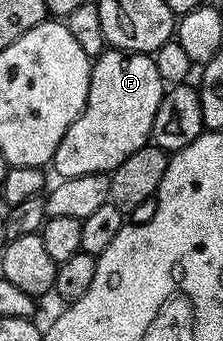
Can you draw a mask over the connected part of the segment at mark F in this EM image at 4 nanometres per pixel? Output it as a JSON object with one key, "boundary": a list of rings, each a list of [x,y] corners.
{"boundary":[[[106,48],[89,70],[87,103],[79,119],[67,127],[67,135],[63,135],[53,156],[51,165],[57,168],[56,176],[108,175],[127,155],[135,155],[139,147],[150,144],[162,92],[163,82],[150,54]]]}

